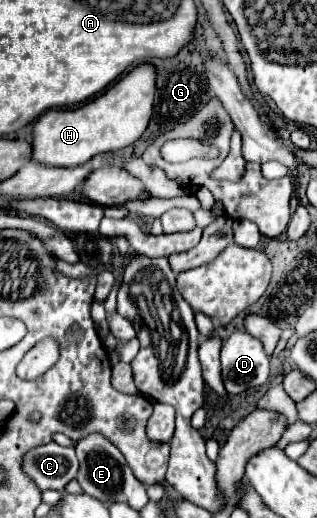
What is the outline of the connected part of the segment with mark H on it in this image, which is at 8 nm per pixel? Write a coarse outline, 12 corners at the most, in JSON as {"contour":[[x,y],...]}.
{"contour":[[157,68],[99,98],[47,110],[33,160],[81,166],[135,144],[153,118]]}

